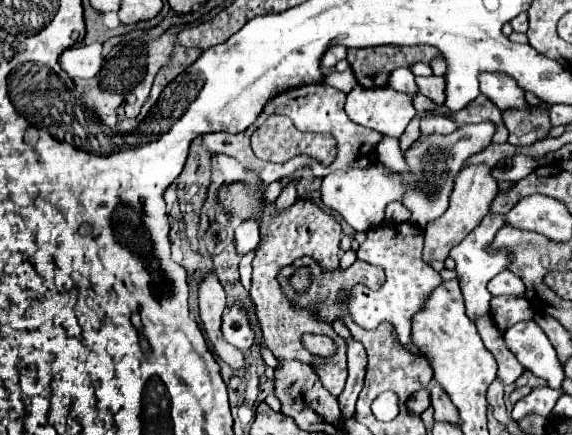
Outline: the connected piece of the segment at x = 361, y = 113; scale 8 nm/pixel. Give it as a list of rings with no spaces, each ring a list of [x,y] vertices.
[[[357,85],[347,95],[345,111],[353,123],[389,137],[401,137],[409,121],[417,115],[411,97],[397,93],[389,85],[381,89],[363,89]]]

